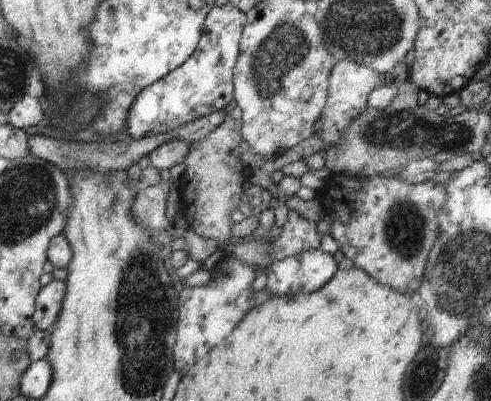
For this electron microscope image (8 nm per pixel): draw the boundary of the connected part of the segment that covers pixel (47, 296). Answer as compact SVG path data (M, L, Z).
M52 280L44 285L35 299L32 321L35 331L50 331L59 316L61 303L65 294L65 283Z

